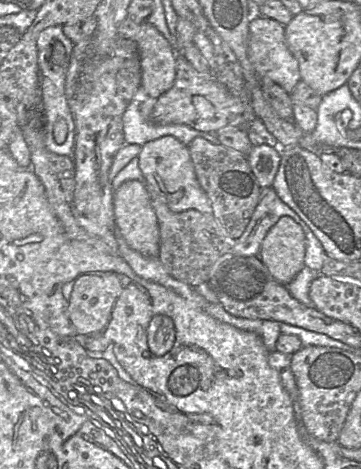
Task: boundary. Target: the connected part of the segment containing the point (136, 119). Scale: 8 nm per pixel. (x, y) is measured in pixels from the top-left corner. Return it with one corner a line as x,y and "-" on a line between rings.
139,87
123,114
123,133
126,144
144,145
163,136
174,136
188,146
196,137
219,144
215,132
196,130
184,124
157,124
151,114
157,98
150,97

